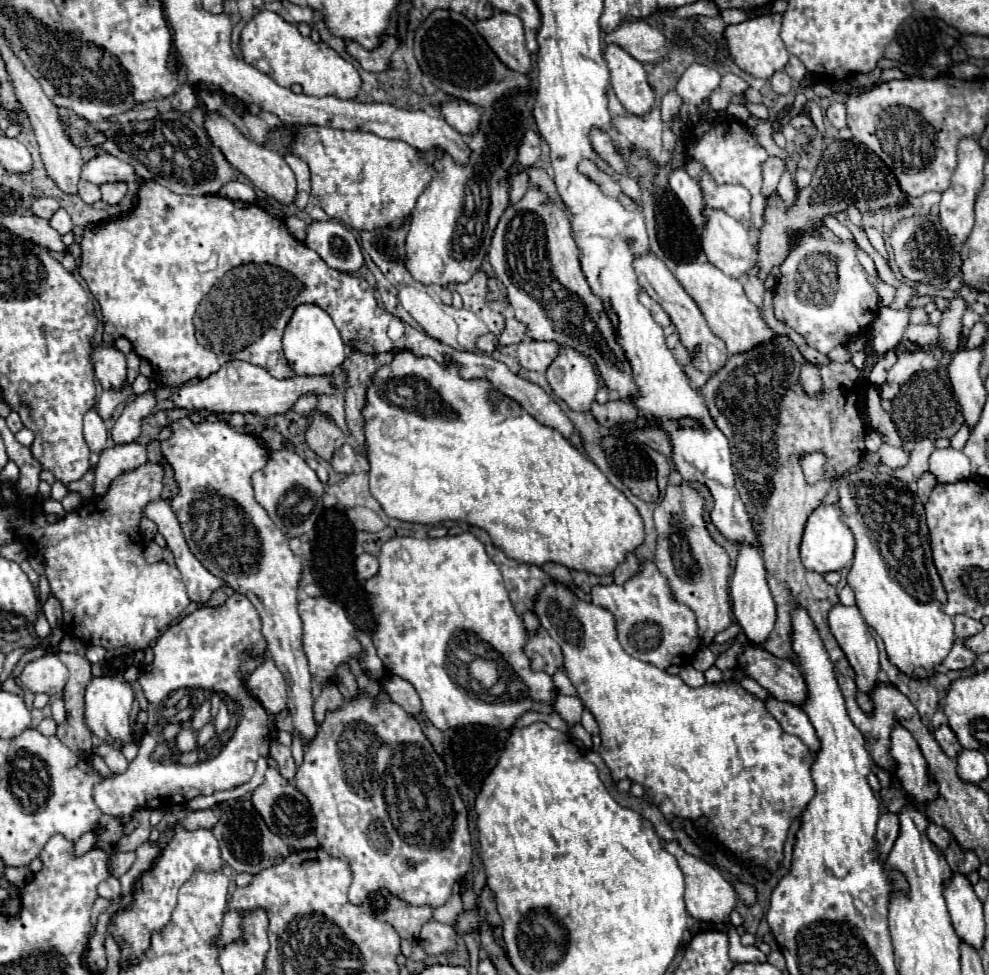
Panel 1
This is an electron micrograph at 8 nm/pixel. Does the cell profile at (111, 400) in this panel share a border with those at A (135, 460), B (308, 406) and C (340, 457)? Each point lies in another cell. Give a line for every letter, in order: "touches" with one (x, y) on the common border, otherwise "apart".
A: apart
B: apart
C: apart

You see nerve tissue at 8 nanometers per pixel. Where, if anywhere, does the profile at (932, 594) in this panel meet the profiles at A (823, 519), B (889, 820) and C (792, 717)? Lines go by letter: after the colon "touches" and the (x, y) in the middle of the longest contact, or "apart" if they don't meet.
A: touches (851, 533)
B: apart
C: apart

